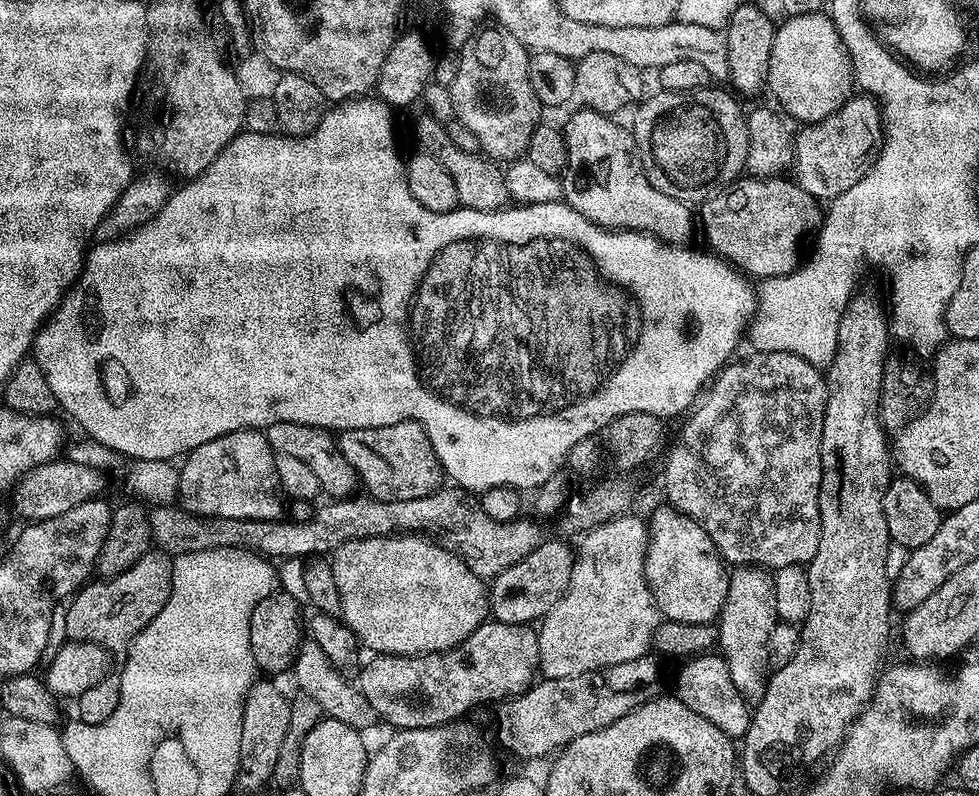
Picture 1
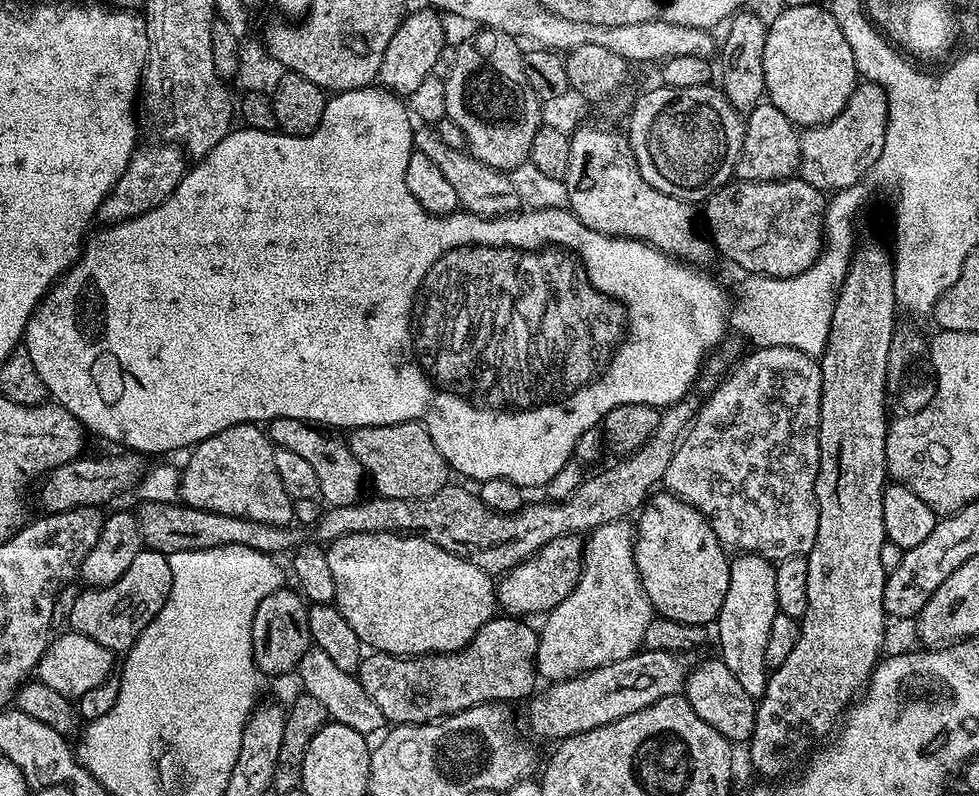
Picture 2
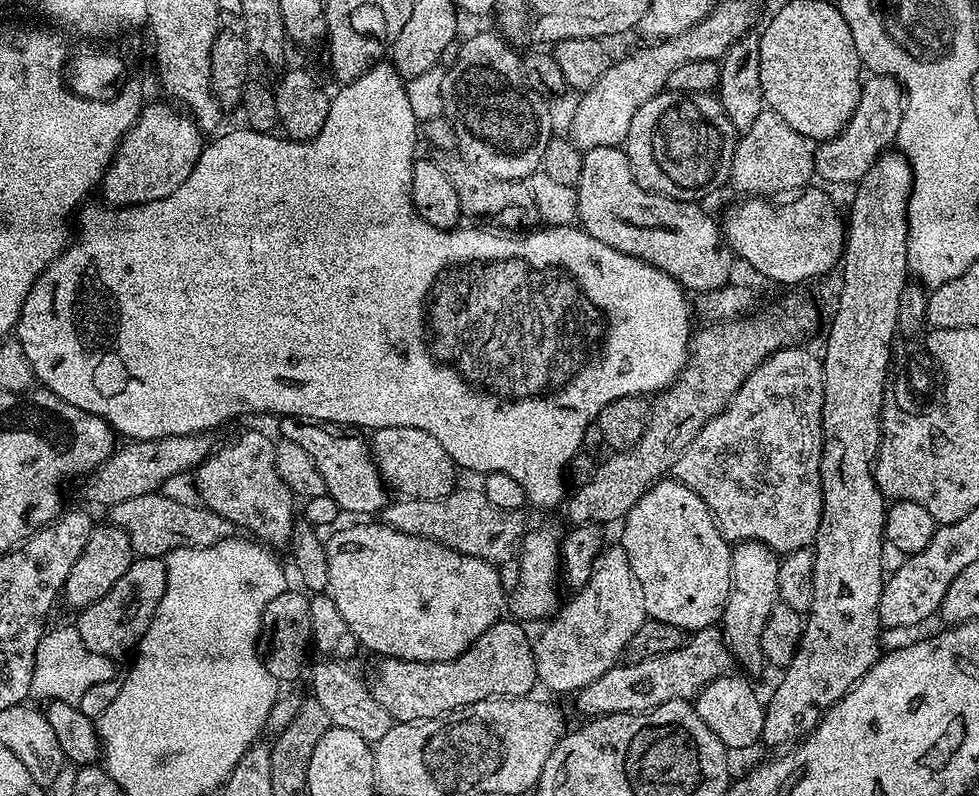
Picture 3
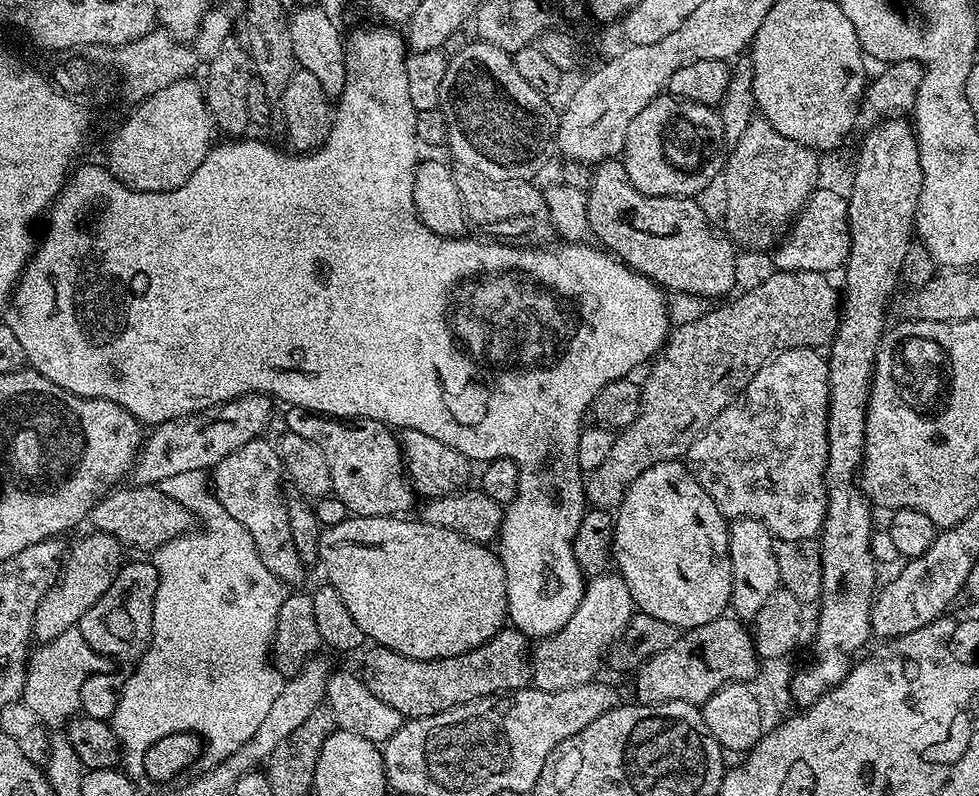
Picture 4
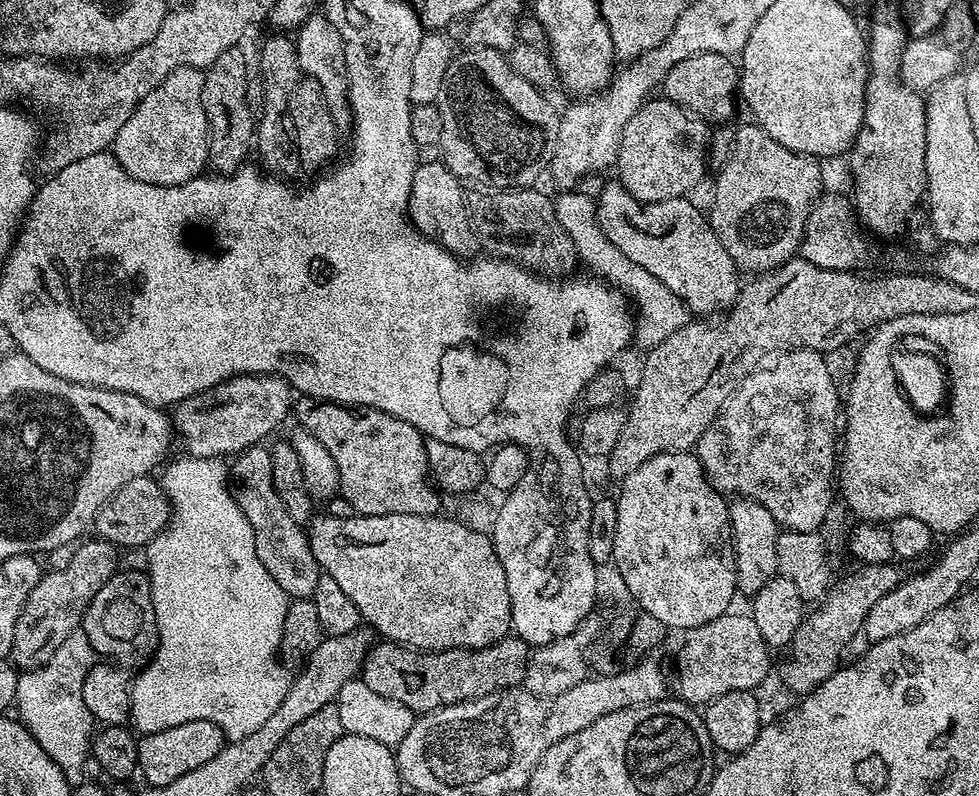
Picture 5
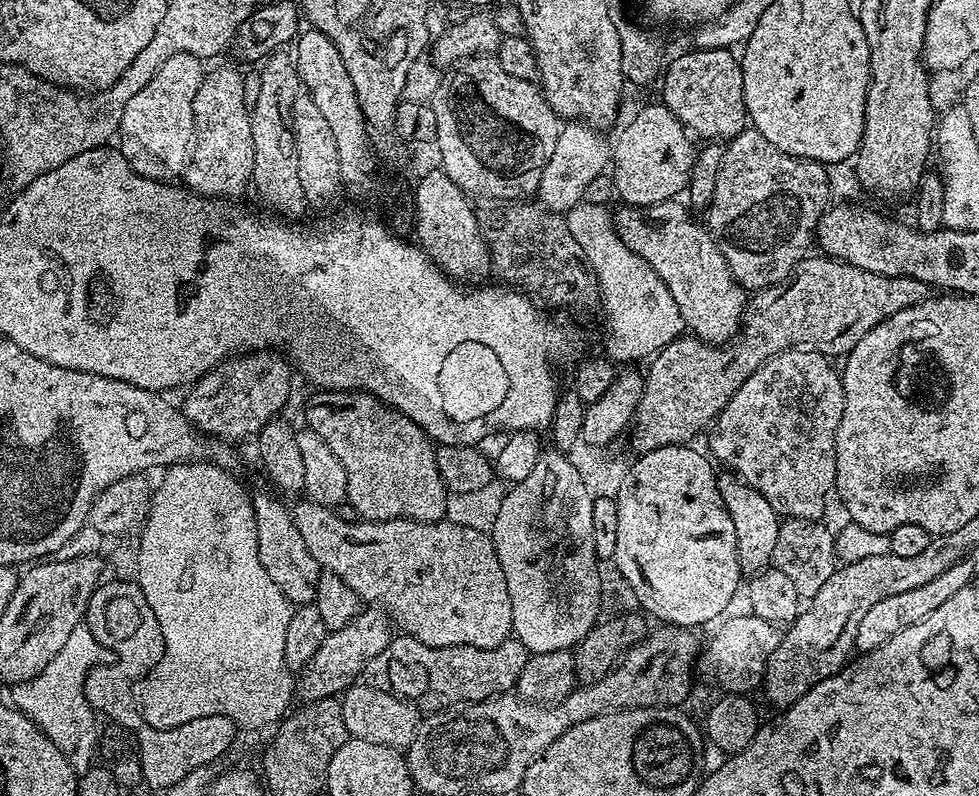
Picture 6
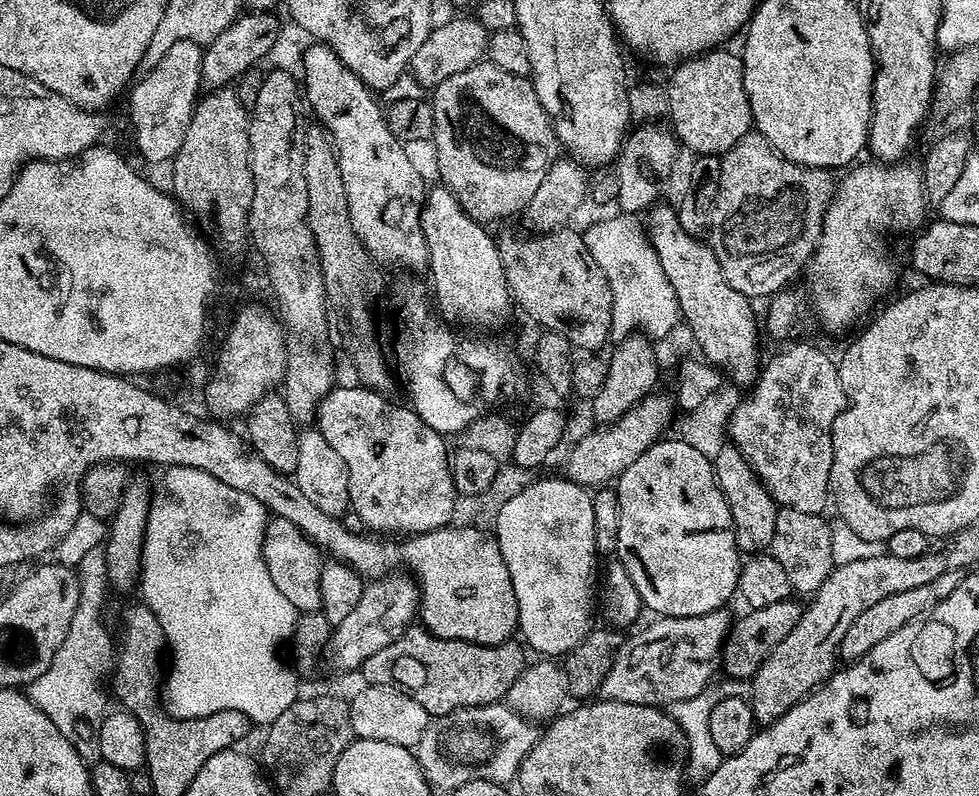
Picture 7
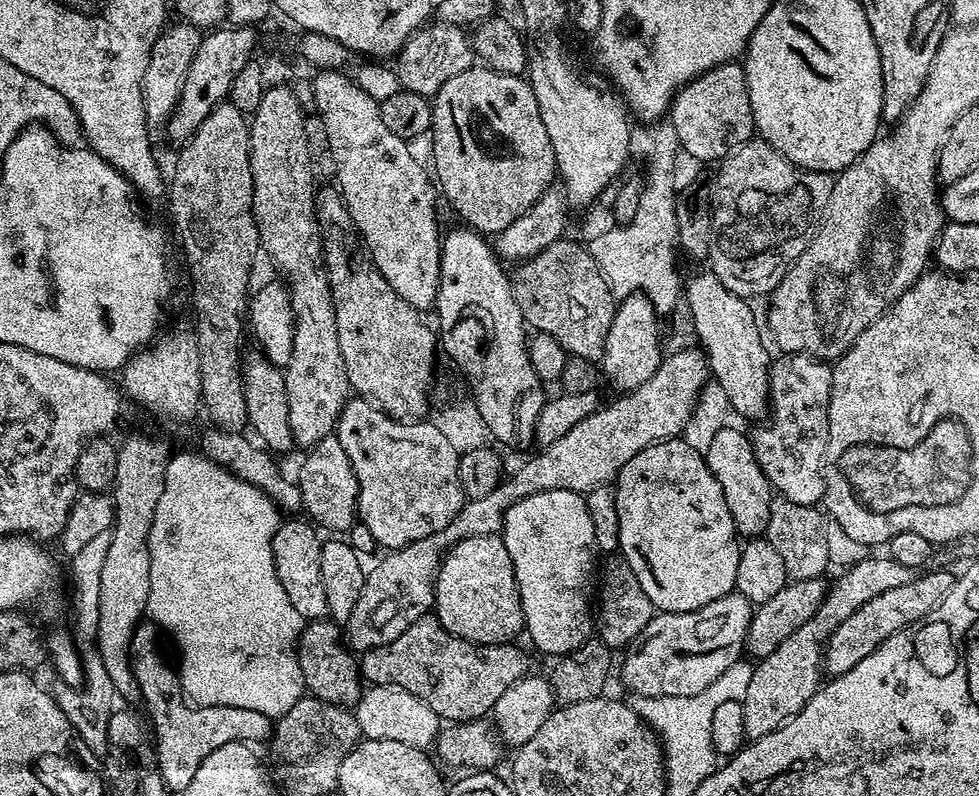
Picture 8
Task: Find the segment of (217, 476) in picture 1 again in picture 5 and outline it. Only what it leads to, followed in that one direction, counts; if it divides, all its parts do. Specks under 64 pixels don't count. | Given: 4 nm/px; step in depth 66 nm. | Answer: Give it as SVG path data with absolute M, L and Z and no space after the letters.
M257 446L239 453L230 464L230 491L236 497L236 505L246 514L250 530L254 530L254 550L258 550L258 562L266 566L270 578L282 586L292 600L306 600L314 594L318 578L322 574L320 564L310 550L308 533L294 518L290 518L278 490L274 490L272 477L272 453L267 447Z

